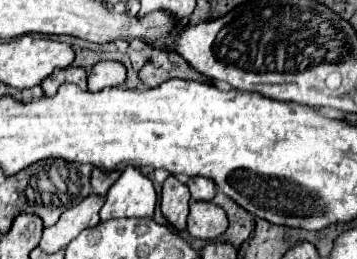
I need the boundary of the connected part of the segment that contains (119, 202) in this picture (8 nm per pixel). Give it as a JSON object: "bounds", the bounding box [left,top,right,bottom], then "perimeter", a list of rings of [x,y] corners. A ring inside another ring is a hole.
{"bounds":[101,167,157,221],"perimeter":[[[127,167],[111,185],[101,207],[101,221],[117,217],[153,217],[157,195],[153,183],[135,167]]]}

